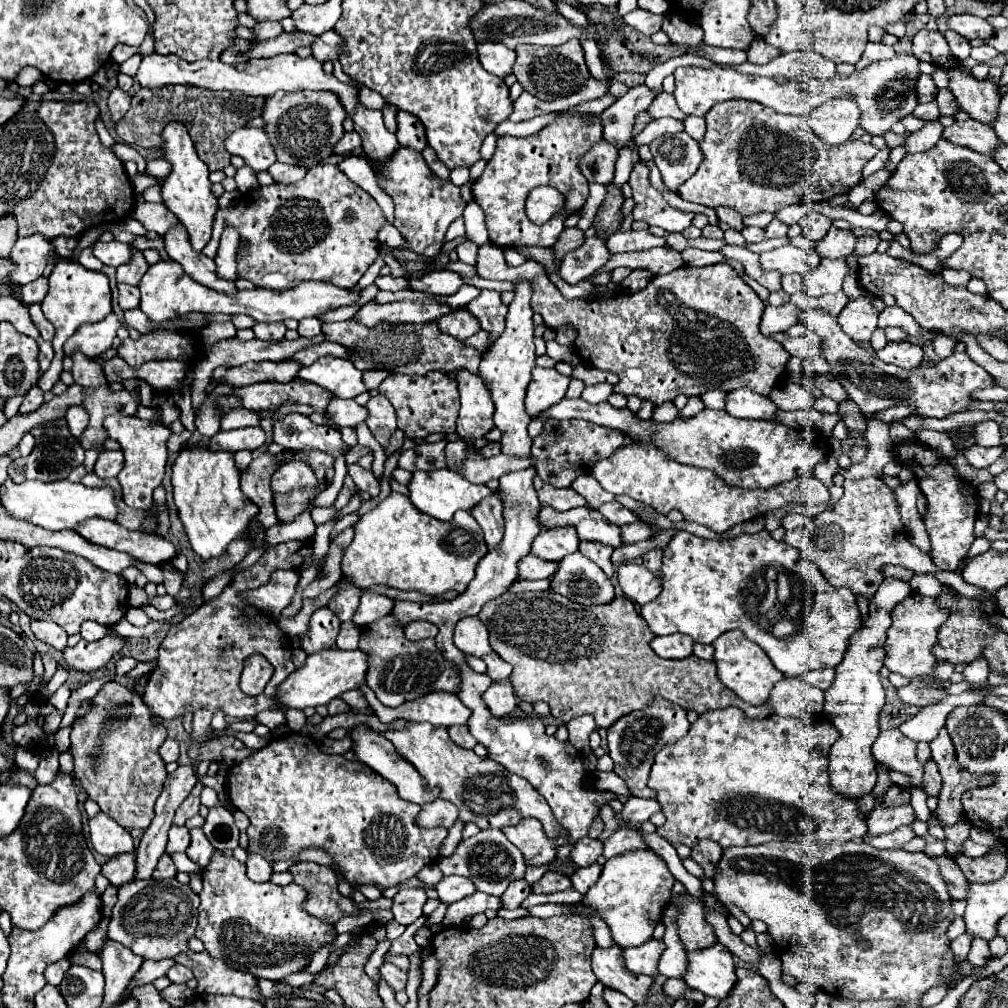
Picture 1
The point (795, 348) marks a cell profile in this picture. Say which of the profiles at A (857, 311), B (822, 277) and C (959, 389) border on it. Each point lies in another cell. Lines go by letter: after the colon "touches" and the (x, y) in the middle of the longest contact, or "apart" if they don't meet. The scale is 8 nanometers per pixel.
A: apart
B: apart
C: touches (821, 338)

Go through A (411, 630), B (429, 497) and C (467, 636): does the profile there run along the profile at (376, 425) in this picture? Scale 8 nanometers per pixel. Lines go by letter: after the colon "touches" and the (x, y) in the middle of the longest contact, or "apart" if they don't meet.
A: apart
B: apart
C: apart

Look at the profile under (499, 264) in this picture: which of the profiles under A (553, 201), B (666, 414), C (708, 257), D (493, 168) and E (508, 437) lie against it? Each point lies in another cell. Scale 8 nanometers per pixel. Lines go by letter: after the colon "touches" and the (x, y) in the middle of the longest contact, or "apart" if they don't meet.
A: apart
B: touches (664, 402)
C: touches (705, 266)
D: touches (497, 245)
E: touches (533, 290)

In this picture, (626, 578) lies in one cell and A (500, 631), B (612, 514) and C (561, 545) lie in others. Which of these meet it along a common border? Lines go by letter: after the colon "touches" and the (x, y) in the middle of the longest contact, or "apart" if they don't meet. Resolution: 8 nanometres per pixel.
A: touches (629, 599)
B: apart
C: apart

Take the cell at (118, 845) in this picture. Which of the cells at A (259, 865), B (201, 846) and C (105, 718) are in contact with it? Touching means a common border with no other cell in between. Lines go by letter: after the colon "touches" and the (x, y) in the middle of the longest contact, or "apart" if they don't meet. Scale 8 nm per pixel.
A: apart
B: apart
C: touches (114, 820)

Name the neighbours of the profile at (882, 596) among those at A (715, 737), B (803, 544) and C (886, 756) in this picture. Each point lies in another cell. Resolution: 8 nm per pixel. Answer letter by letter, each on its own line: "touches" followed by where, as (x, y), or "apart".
A: touches (828, 762)
B: touches (877, 589)
C: touches (871, 747)

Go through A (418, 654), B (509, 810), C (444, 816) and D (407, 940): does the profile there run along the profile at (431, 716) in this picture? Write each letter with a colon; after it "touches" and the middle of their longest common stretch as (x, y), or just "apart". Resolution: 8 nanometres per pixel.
A: touches (407, 700)
B: touches (427, 722)
C: apart
D: apart

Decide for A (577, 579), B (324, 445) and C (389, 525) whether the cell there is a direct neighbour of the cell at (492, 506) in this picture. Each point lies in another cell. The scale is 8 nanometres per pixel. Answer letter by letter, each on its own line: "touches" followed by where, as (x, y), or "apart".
A: apart
B: apart
C: touches (481, 530)

